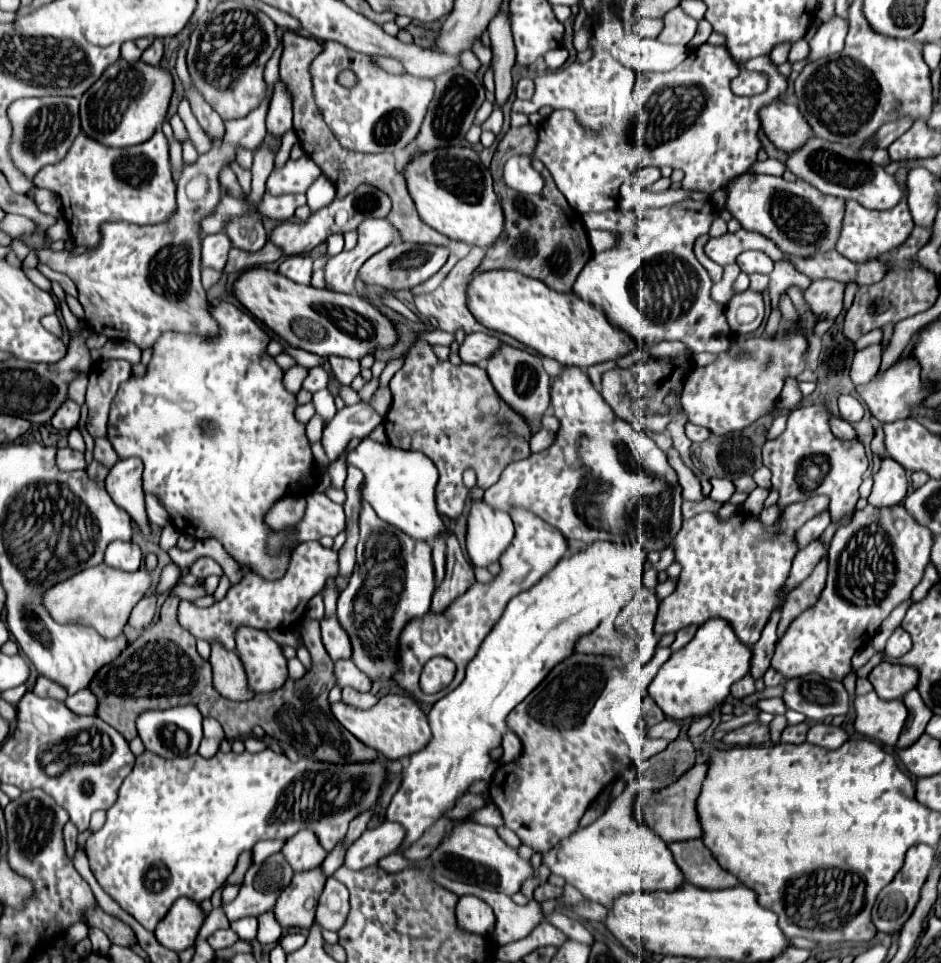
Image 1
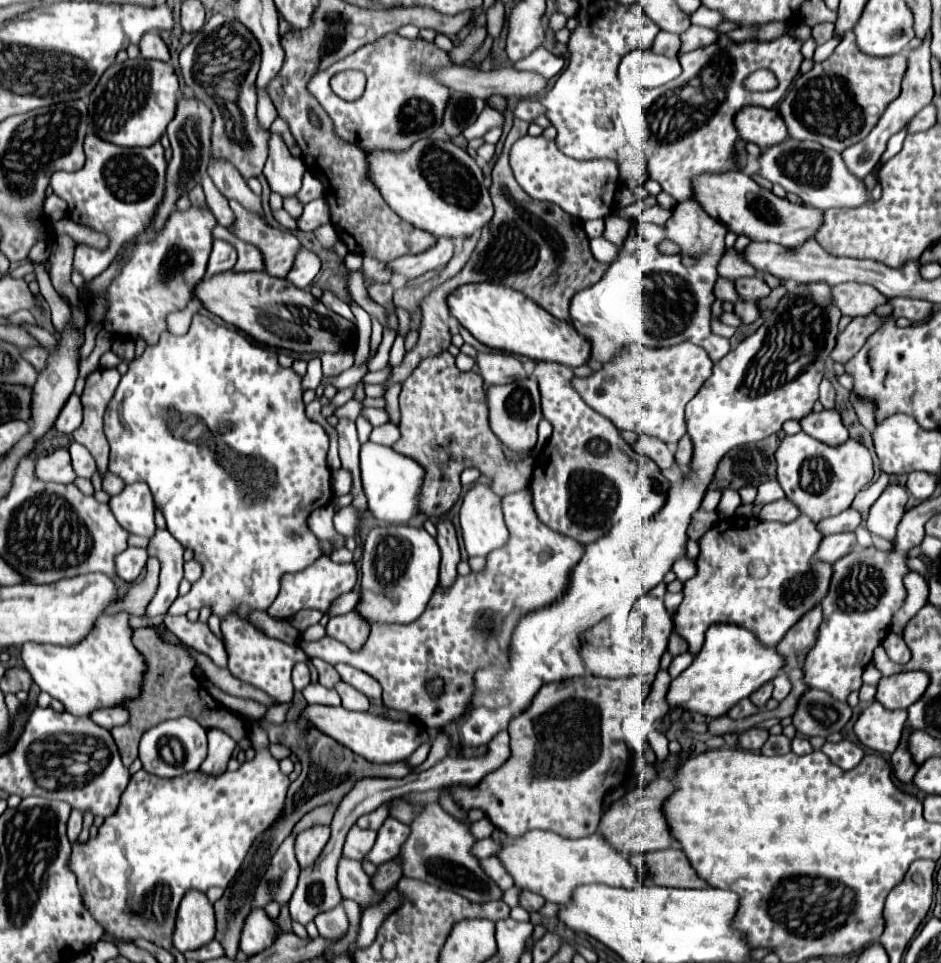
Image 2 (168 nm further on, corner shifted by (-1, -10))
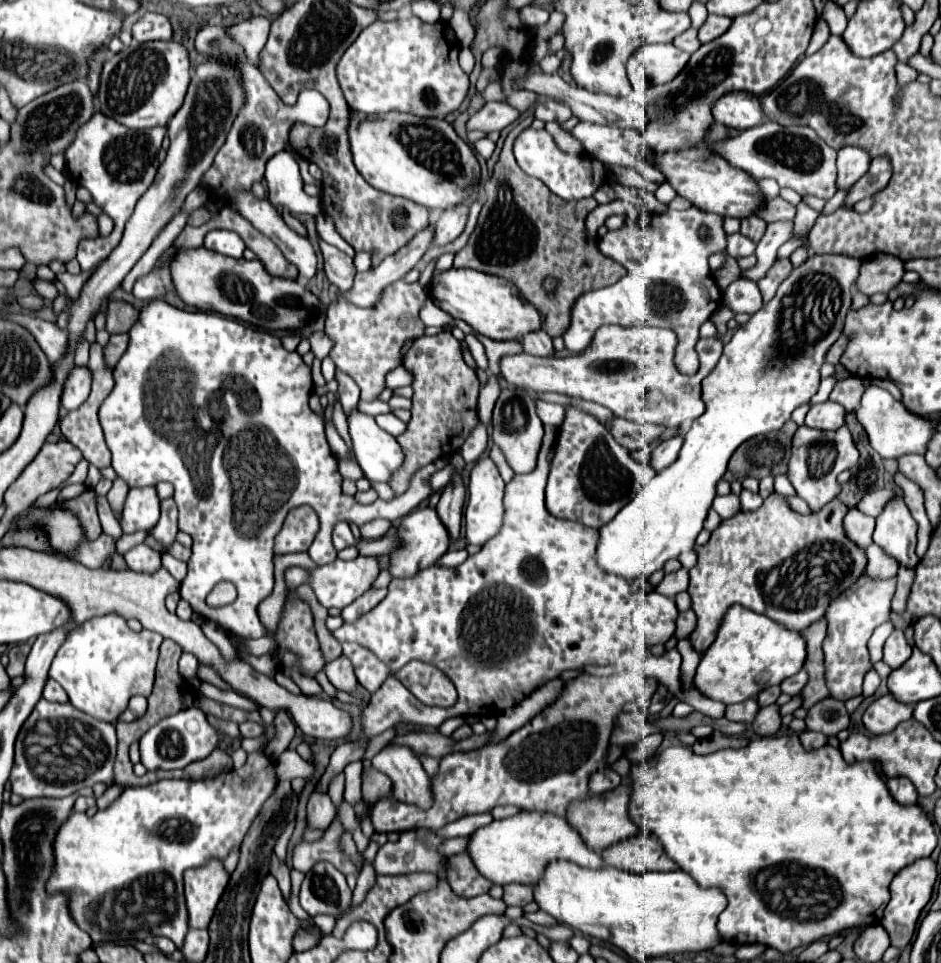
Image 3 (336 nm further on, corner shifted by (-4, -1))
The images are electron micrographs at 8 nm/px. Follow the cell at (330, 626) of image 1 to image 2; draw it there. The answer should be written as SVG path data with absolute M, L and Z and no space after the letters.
M359 612L331 616L327 624L327 634L331 638L337 638L339 642L345 642L351 650L359 650L365 644L369 630L371 630L369 620L365 620Z

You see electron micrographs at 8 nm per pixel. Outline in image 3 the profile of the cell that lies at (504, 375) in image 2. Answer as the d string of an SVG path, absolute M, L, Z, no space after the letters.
M604 325L596 331L592 345L576 357L534 357L528 353L504 355L500 359L502 377L514 385L536 393L556 391L570 397L600 403L614 411L616 417L634 423L656 423L668 429L690 425L704 413L700 399L700 381L714 369L722 357L722 341L718 337L698 339L696 353L700 367L694 375L684 375L674 365L678 337L658 327L620 327Z

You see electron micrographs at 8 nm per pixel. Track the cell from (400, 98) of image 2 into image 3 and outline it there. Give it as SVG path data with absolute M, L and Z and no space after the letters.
M406 15L390 23L376 21L370 27L366 27L360 33L360 37L342 55L336 67L336 77L340 81L340 89L350 109L360 111L366 117L400 111L420 117L444 119L448 113L456 111L462 105L468 93L468 75L462 71L458 63L458 53L460 53L460 43L456 39L454 29L448 23L438 21L434 25L428 25L414 15Z

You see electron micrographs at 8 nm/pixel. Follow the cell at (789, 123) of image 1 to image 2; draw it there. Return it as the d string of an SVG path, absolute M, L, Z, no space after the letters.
M743 106L735 114L735 128L741 140L753 142L761 148L773 146L773 142L783 142L787 136L785 122L781 122L775 108Z

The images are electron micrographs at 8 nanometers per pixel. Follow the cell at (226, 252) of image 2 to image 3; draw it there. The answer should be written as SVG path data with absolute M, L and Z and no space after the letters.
M210 231L204 239L204 247L210 251L216 251L220 255L228 255L228 257L242 257L242 251L246 249L244 241L234 233L234 231Z

